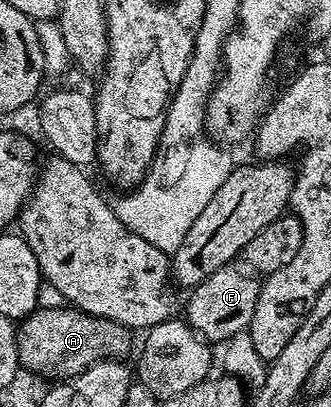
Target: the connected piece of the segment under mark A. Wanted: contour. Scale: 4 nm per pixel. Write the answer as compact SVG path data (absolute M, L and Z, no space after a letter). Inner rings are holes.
M37 307L19 321L16 330L20 363L25 369L40 376L67 378L77 376L99 360L127 357L132 348L133 329L119 324L117 320L107 320L101 316L91 316L78 308Z

